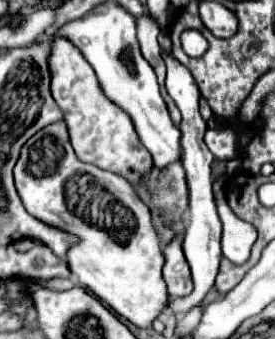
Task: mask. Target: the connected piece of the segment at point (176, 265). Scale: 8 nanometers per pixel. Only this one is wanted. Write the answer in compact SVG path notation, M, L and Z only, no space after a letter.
M174 238L174 242L170 242L164 248L164 256L166 256L166 264L164 264L162 276L164 276L164 282L168 286L168 294L172 298L190 294L192 278L190 278L188 262L186 262L184 252L182 252L182 238Z

